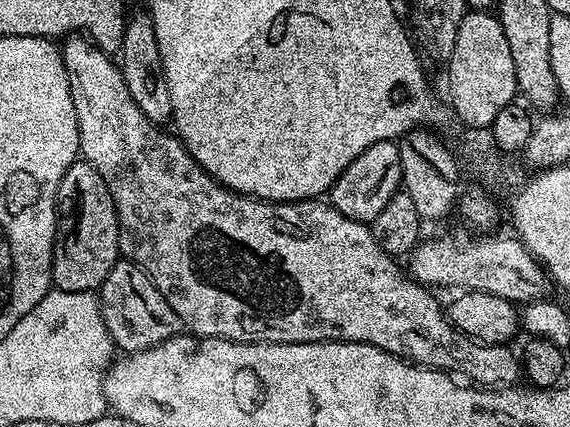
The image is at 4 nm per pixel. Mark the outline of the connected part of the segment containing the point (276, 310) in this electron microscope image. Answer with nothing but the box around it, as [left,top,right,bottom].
[61,35,521,387]

